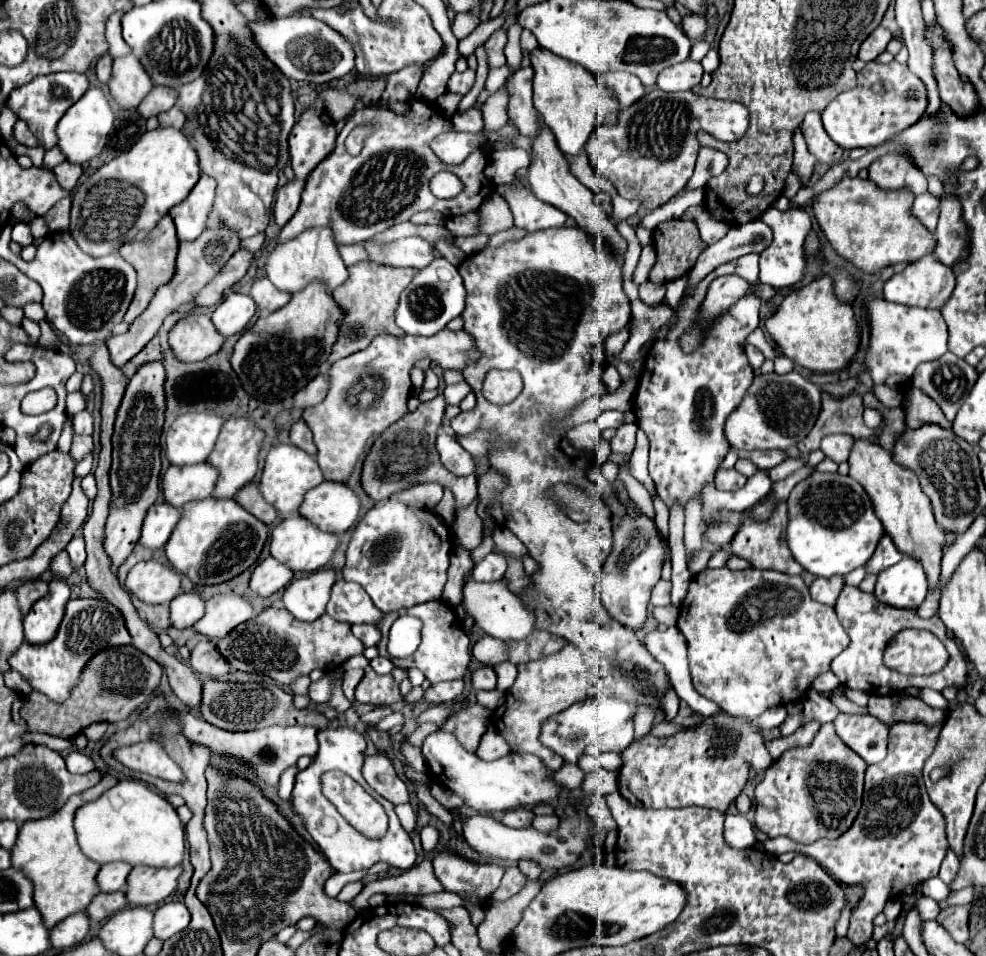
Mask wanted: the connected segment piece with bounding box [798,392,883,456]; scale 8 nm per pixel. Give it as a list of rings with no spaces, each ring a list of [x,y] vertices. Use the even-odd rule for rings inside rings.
[[[822,392],[822,410],[810,430],[810,434],[798,444],[798,450],[806,456],[820,448],[820,440],[828,434],[850,434],[854,438],[878,438],[883,423],[878,428],[868,428],[862,420],[862,396],[848,394],[842,399],[832,398]]]

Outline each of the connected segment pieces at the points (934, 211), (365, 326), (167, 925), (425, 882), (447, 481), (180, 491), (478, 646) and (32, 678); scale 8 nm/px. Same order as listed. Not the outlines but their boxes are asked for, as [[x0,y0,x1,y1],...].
[[912,192,940,232],[328,262,418,362],[154,902,190,940],[352,858,444,910],[362,394,478,514],[162,464,218,508],[472,634,510,666],[8,598,132,702]]

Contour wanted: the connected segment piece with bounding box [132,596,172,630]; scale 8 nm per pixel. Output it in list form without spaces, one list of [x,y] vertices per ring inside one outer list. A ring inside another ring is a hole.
[[[132,596],[132,602],[138,610],[138,614],[154,628],[160,628],[160,630],[168,630],[172,624],[170,624],[170,606],[150,606],[142,600],[138,600],[136,596]]]

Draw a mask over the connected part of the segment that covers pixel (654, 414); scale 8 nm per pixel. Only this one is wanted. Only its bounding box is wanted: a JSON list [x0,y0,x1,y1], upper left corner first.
[634,254,772,518]

